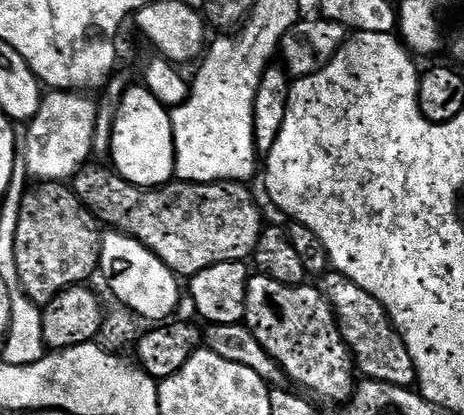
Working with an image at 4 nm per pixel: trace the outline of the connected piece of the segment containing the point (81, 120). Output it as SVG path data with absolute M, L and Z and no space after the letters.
M52 89L45 94L38 113L27 124L28 141L22 145L23 164L25 161L36 181L58 183L71 180L93 158L97 110L97 100L79 91Z

